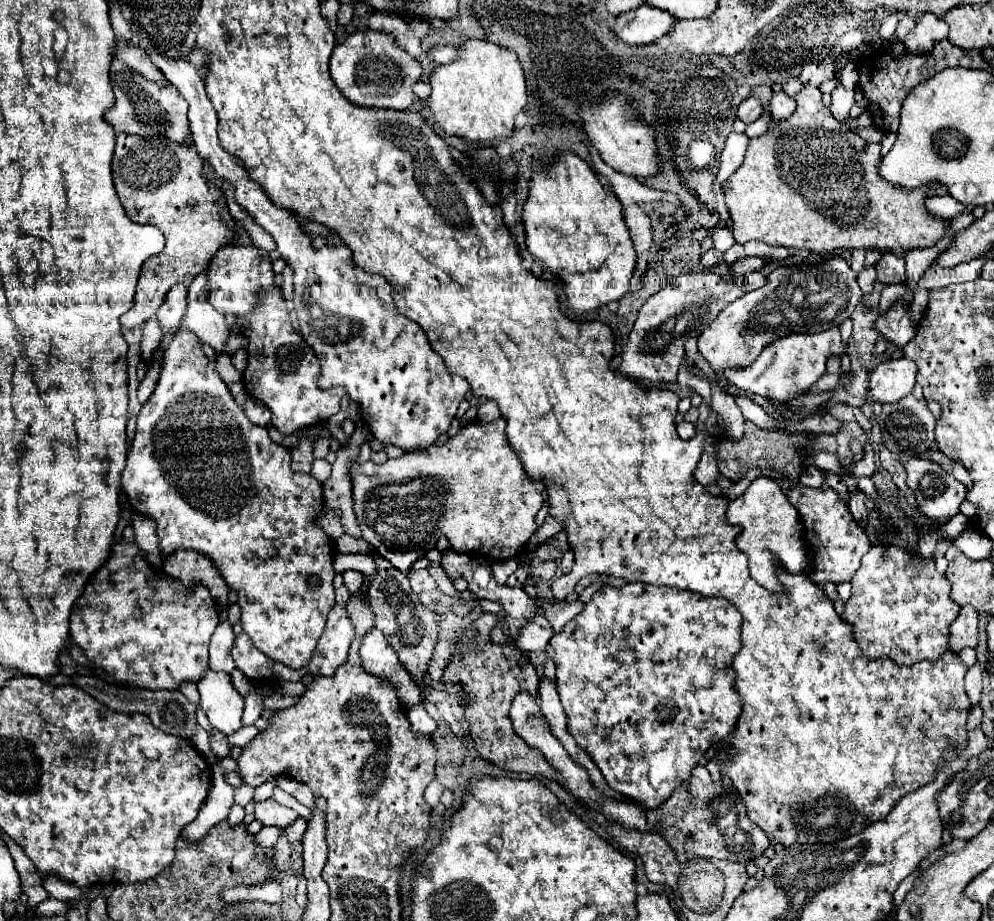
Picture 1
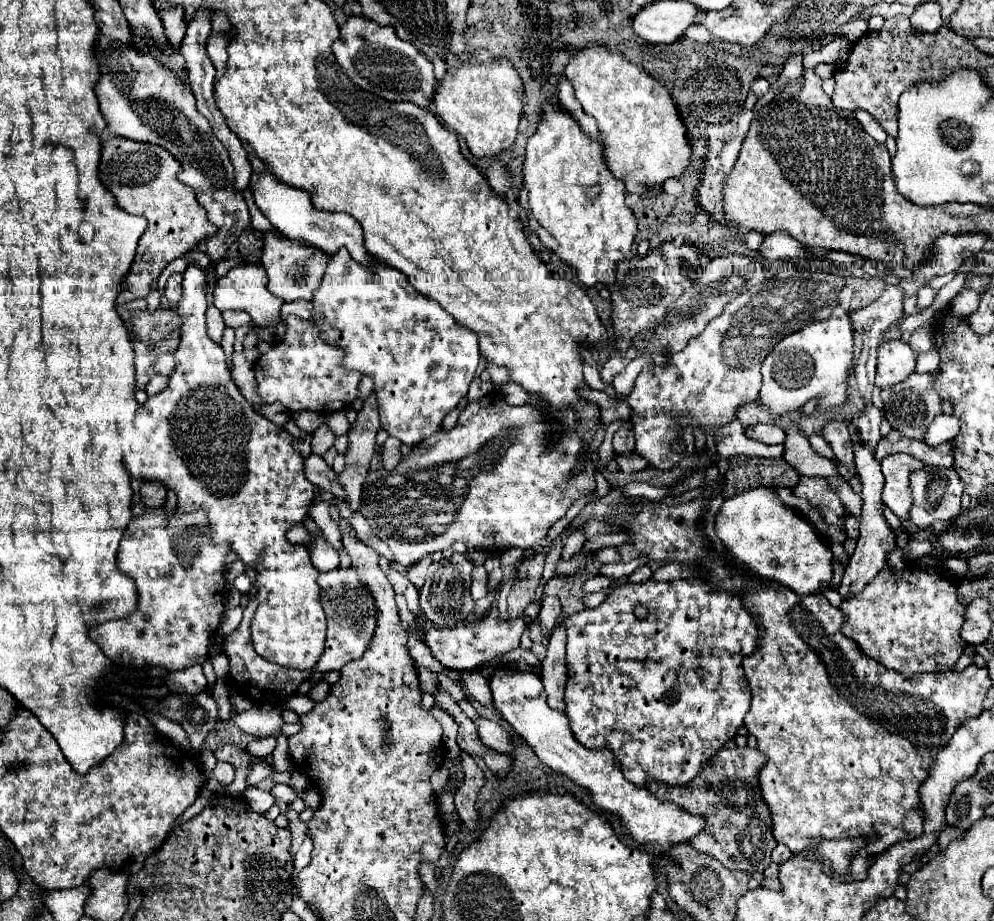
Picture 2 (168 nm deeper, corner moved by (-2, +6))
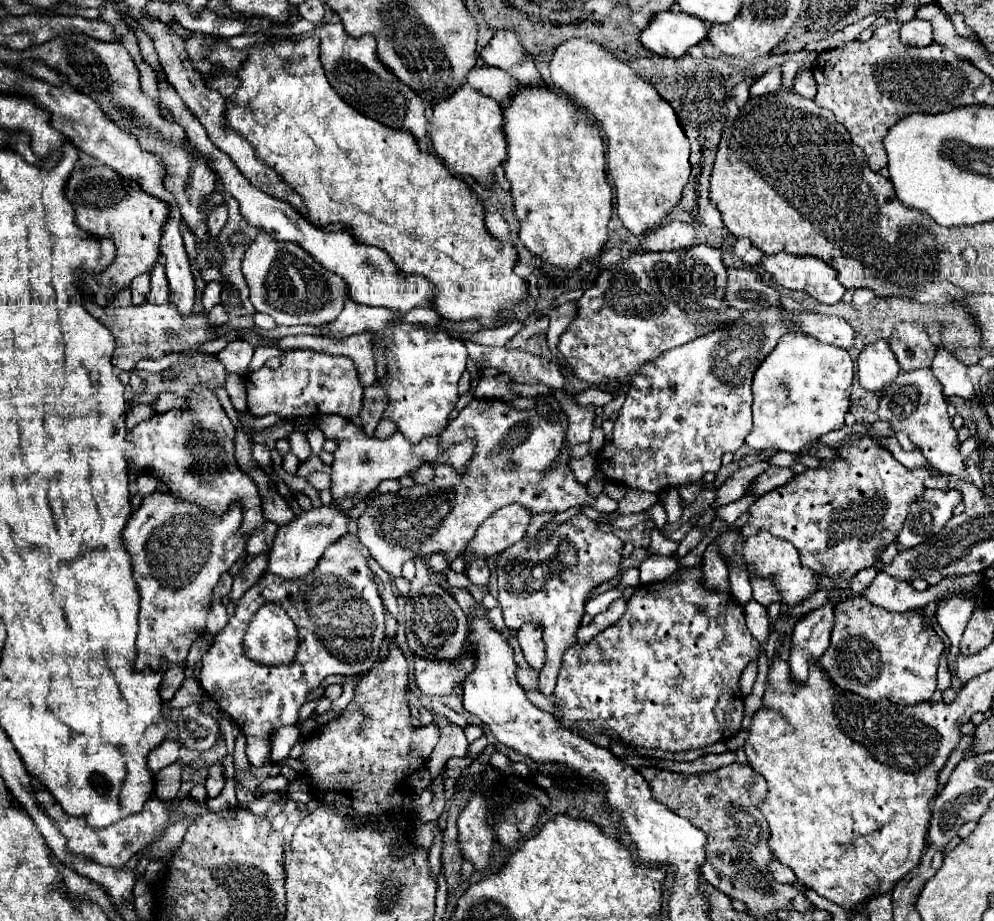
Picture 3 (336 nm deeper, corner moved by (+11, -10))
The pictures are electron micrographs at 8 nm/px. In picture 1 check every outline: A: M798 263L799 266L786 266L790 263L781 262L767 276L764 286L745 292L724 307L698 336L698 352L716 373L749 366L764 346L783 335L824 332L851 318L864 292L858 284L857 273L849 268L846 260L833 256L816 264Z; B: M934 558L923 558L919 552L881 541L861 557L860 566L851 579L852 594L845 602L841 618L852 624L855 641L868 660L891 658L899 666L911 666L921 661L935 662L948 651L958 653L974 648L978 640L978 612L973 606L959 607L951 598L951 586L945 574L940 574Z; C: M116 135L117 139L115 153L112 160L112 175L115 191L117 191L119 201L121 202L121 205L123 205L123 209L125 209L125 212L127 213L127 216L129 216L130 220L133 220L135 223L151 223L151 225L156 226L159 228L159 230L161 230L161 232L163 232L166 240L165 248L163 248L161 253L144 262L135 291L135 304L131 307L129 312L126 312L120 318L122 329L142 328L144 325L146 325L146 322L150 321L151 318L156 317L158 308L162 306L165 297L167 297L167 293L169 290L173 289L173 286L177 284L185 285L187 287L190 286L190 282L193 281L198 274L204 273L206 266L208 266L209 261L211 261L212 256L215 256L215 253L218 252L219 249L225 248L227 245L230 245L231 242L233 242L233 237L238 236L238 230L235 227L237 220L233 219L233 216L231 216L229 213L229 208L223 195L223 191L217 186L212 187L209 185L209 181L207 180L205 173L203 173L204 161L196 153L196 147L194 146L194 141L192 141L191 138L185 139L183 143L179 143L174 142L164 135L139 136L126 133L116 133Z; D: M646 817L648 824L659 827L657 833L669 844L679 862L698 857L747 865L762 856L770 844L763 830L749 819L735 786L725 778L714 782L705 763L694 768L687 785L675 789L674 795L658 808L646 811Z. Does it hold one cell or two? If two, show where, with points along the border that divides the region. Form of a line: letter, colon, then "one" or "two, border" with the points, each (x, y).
A: one
B: two, border (961, 607), (948, 628), (948, 650)
C: one
D: one

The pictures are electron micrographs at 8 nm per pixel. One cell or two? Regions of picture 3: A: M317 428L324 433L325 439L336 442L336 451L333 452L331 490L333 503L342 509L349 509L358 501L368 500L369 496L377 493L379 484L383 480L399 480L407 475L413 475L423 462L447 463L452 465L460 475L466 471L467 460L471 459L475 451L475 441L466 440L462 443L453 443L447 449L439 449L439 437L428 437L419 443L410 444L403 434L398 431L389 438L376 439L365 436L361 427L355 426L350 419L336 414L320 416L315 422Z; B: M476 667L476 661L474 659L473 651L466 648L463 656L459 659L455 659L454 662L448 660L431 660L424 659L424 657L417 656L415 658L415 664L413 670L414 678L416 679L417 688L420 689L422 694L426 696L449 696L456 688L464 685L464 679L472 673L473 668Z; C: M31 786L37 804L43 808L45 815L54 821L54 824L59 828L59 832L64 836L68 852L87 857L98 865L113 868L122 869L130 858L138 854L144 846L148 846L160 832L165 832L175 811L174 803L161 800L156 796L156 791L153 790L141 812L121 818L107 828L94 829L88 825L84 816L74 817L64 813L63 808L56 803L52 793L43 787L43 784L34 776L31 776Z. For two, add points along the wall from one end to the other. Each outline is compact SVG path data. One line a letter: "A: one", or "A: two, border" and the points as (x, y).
A: one
B: one
C: one

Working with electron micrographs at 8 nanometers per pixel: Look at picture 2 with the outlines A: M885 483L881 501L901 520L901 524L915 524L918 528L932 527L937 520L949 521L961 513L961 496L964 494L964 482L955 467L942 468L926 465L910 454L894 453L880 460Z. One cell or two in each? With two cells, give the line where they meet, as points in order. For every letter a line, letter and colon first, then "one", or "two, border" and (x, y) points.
A: two, border (925, 466), (914, 470), (909, 475), (911, 505), (908, 518), (910, 522)

